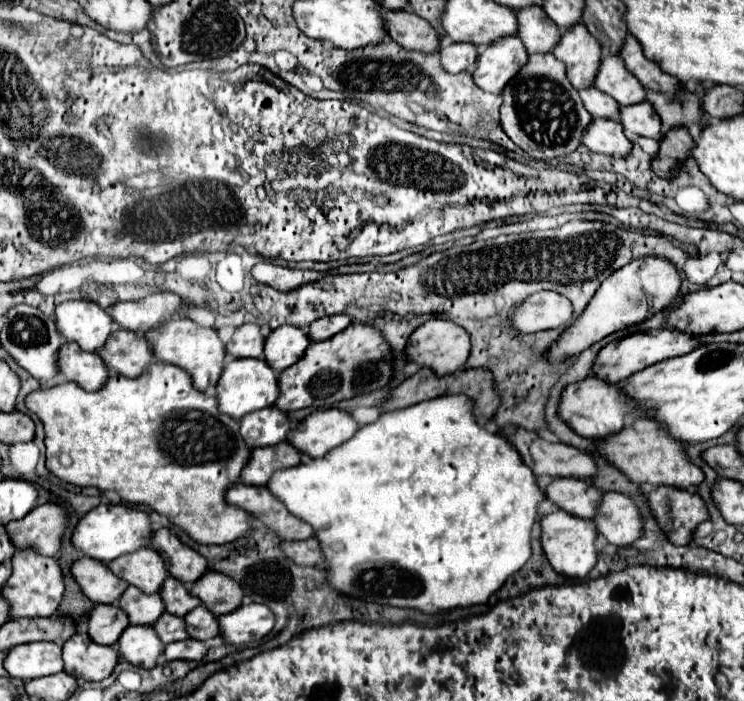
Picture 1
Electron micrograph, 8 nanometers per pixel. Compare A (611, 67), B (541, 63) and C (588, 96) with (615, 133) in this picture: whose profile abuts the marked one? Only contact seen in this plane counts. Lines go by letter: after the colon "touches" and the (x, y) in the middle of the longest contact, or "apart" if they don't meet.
A: apart
B: touches (585, 129)
C: touches (606, 118)

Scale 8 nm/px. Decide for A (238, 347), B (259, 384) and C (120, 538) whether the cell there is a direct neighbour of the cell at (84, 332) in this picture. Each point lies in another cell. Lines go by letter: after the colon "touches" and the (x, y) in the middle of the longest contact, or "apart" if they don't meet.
A: apart
B: apart
C: apart

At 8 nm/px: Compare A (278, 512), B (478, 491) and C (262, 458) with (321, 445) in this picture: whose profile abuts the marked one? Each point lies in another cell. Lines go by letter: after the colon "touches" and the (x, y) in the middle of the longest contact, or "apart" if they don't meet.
A: apart
B: touches (332, 448)
C: touches (294, 447)

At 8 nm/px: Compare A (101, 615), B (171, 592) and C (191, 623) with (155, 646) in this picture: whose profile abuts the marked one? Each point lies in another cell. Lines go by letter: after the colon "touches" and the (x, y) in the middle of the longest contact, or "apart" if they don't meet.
A: touches (120, 634)
B: apart
C: apart

